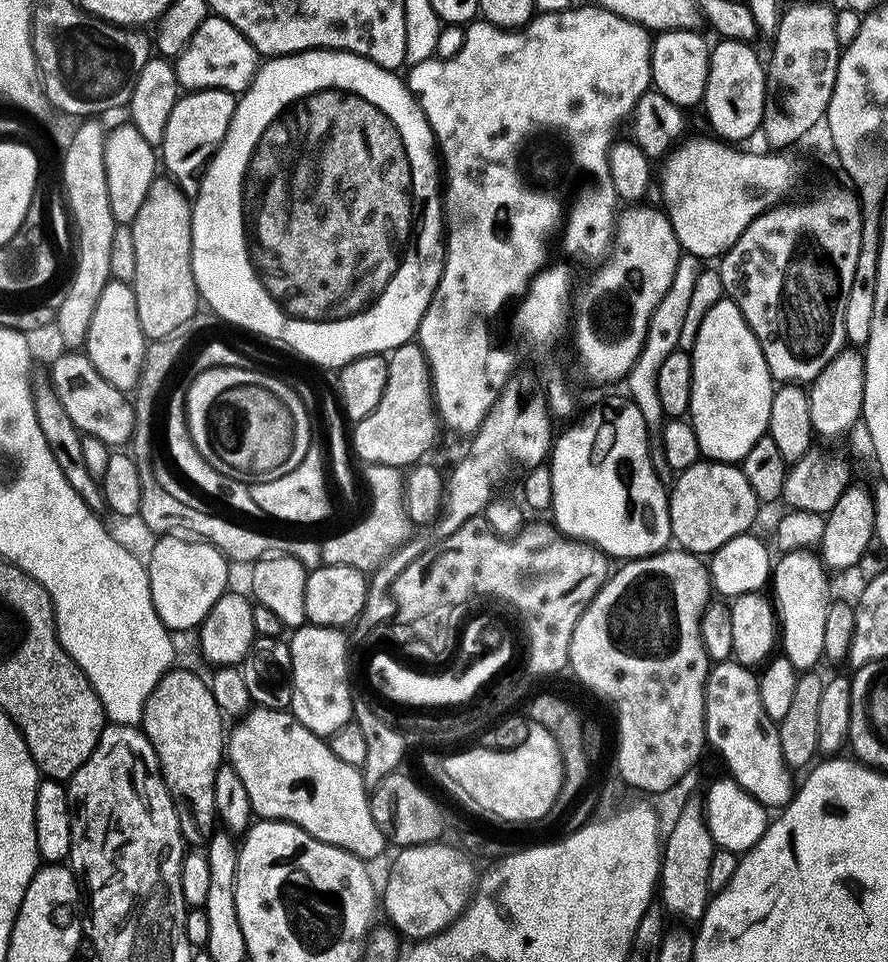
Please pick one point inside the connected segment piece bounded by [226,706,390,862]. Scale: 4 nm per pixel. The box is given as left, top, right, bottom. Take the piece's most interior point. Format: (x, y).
(292, 775)

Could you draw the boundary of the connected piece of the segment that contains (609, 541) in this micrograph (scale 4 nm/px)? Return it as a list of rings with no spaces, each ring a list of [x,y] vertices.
[[[629,398],[612,400],[609,404],[602,405],[601,408],[594,409],[581,424],[574,425],[569,432],[562,433],[561,431],[559,433],[550,457],[550,467],[552,475],[554,475],[553,504],[550,512],[551,515],[556,515],[554,523],[559,528],[561,534],[568,537],[569,540],[578,540],[581,544],[591,544],[599,552],[603,552],[605,556],[611,558],[613,561],[620,560],[619,562],[645,560],[648,556],[656,556],[660,552],[669,551],[670,545],[673,543],[670,506],[668,505],[670,492],[669,489],[662,486],[658,474],[654,472],[654,466],[651,465],[651,446],[649,441],[650,433],[647,428],[646,419],[643,418],[642,411],[639,410],[635,402]]]

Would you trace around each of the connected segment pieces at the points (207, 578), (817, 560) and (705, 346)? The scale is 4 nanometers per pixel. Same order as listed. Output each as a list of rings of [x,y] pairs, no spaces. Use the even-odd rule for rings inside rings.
[[[182,535],[161,536],[157,539],[152,561],[146,567],[152,587],[154,606],[158,610],[158,618],[162,618],[162,622],[168,627],[169,632],[179,634],[179,632],[193,631],[195,633],[201,627],[214,606],[217,606],[219,600],[229,593],[229,563],[229,559],[212,543],[201,543],[195,538],[185,538]]]
[[[815,551],[790,552],[781,555],[774,564],[774,595],[775,610],[778,613],[778,624],[782,629],[782,648],[784,644],[783,659],[790,661],[796,667],[797,673],[803,674],[819,669],[824,660],[824,647],[826,646],[826,614],[834,602],[832,588],[828,585],[830,572],[824,561]]]
[[[722,299],[708,312],[695,342],[692,361],[694,394],[691,396],[690,423],[698,434],[700,453],[712,462],[743,463],[750,450],[768,433],[776,384],[756,332],[731,299]]]

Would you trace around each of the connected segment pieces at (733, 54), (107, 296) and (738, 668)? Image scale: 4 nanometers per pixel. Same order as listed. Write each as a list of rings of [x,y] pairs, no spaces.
[[[743,40],[719,41],[720,45],[712,48],[712,61],[710,62],[710,82],[706,86],[706,94],[702,105],[702,112],[708,115],[712,128],[717,137],[724,142],[740,142],[736,140],[751,141],[757,135],[755,130],[750,130],[750,124],[764,122],[764,112],[768,108],[768,73],[765,61],[760,61],[760,56],[755,52],[751,43]]]
[[[108,283],[94,314],[86,345],[86,355],[90,362],[94,362],[94,370],[98,370],[98,374],[102,374],[102,378],[106,378],[110,386],[122,390],[125,394],[135,393],[140,384],[149,343],[138,318],[135,287],[131,284]]]
[[[735,659],[717,663],[713,667],[708,676],[706,690],[706,734],[711,751],[713,748],[724,759],[724,764],[728,767],[727,775],[738,786],[742,786],[742,790],[750,793],[760,805],[769,810],[783,810],[791,804],[794,795],[794,772],[784,760],[780,729],[777,721],[772,720],[770,714],[766,714],[766,706],[762,706],[760,677],[751,667],[739,664]]]

